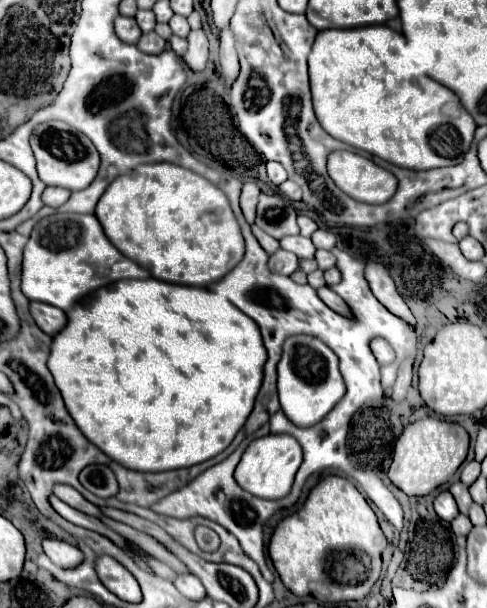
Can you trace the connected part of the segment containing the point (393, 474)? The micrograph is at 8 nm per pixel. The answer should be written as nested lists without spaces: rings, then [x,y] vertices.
[[[436,418],[418,420],[406,426],[402,436],[396,440],[394,460],[388,470],[388,478],[408,496],[426,496],[434,492],[434,488],[446,484],[456,474],[456,470],[468,456],[468,448],[470,436],[460,424]]]

